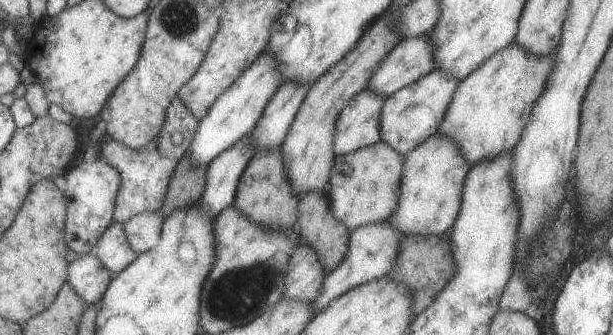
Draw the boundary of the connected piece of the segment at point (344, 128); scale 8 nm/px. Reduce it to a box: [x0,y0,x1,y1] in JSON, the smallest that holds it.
[334,87,386,155]

